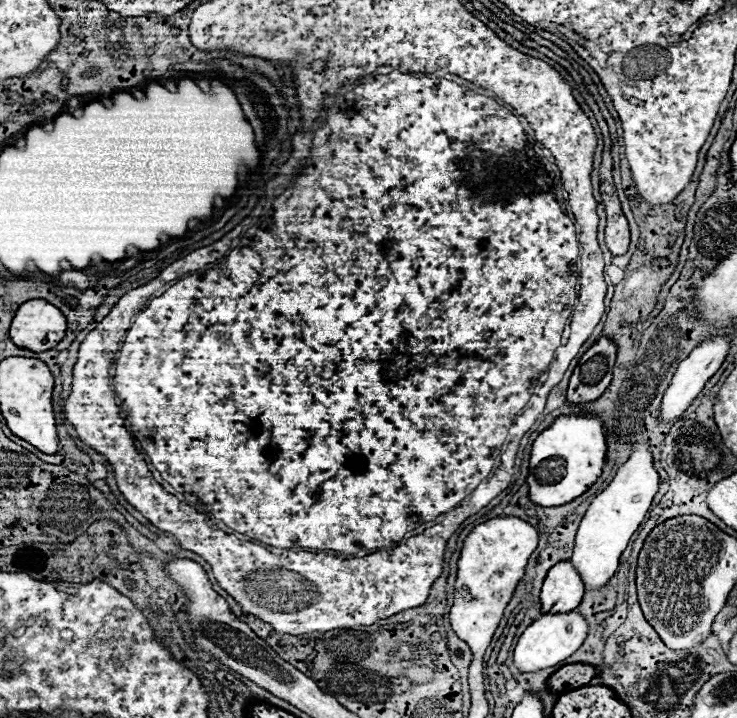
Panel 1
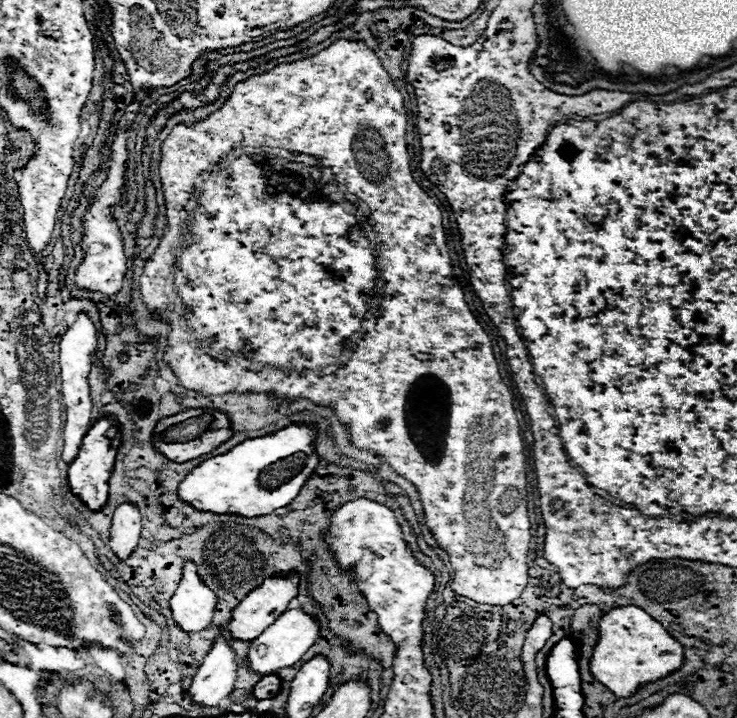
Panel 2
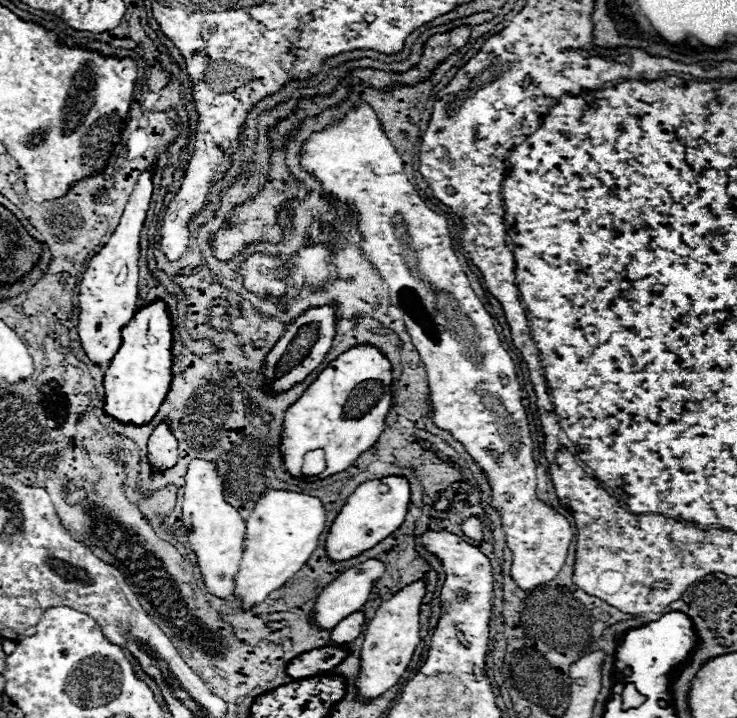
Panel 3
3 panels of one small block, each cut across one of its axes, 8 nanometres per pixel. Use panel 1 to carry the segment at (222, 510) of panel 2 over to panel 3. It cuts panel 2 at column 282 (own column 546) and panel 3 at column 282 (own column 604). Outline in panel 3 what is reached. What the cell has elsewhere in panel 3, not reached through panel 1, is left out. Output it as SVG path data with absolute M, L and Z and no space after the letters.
M356 344L348 352L340 354L336 360L332 360L318 378L306 388L306 392L286 410L284 416L284 436L282 436L282 458L284 466L292 476L300 476L302 468L302 456L310 450L324 450L326 454L326 470L318 478L326 478L330 474L346 470L362 452L372 448L380 434L386 428L386 416L392 406L392 364L390 360L370 344Z

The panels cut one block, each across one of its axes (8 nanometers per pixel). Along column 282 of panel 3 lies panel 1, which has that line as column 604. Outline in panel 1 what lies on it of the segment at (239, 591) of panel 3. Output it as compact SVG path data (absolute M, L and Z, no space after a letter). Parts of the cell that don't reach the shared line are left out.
M648 444L634 446L634 454L630 454L630 458L618 468L618 474L612 484L592 500L578 526L576 546L570 562L580 572L586 588L600 588L614 576L618 560L636 528L646 518L650 504L658 492L658 486L660 476L654 468Z

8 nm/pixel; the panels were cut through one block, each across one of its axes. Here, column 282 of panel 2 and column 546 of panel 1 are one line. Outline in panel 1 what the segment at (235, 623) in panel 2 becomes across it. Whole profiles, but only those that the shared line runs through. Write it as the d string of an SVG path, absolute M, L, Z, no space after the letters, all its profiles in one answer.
M558 562L550 568L542 592L540 592L540 602L542 602L542 614L546 612L568 612L578 608L580 600L584 594L582 578L570 566L570 562Z

